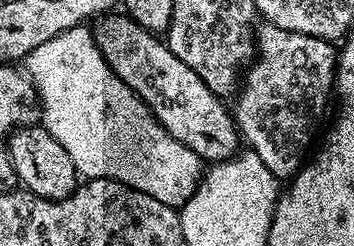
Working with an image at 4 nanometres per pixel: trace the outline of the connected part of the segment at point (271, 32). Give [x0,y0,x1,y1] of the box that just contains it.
[234,21,338,181]

